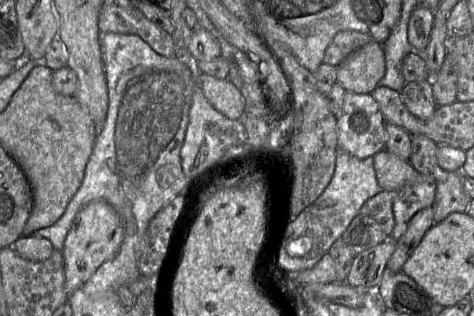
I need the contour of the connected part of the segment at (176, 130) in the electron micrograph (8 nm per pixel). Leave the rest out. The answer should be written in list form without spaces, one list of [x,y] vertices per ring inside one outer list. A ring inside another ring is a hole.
[[[101,32],[100,42],[109,99],[106,118],[97,133],[82,183],[65,212],[53,225],[41,228],[32,234],[50,240],[55,250],[62,250],[77,213],[85,205],[92,201],[103,200],[115,208],[124,225],[124,238],[115,256],[104,262],[83,285],[82,289],[88,295],[108,290],[117,291],[120,286],[133,283],[140,278],[139,257],[149,222],[163,207],[189,187],[181,166],[180,152],[196,84],[188,66],[176,57],[158,54],[137,35]]]

